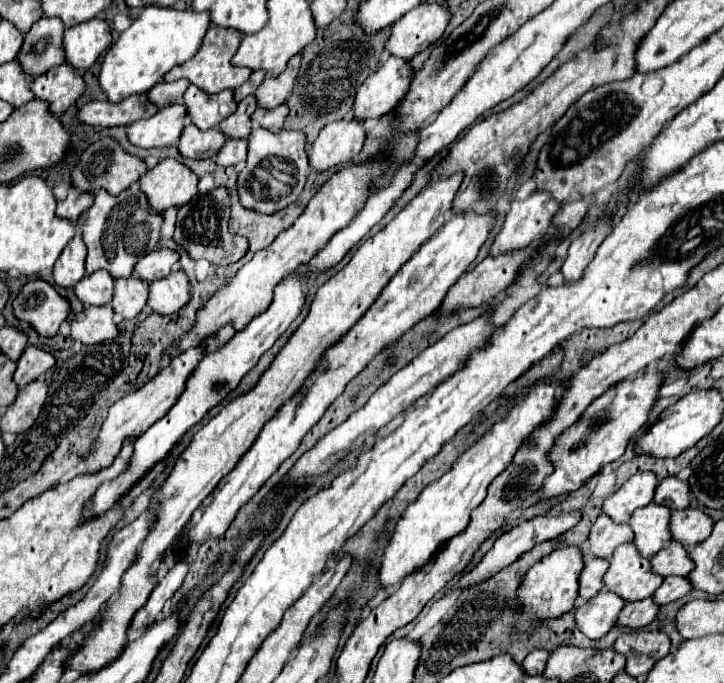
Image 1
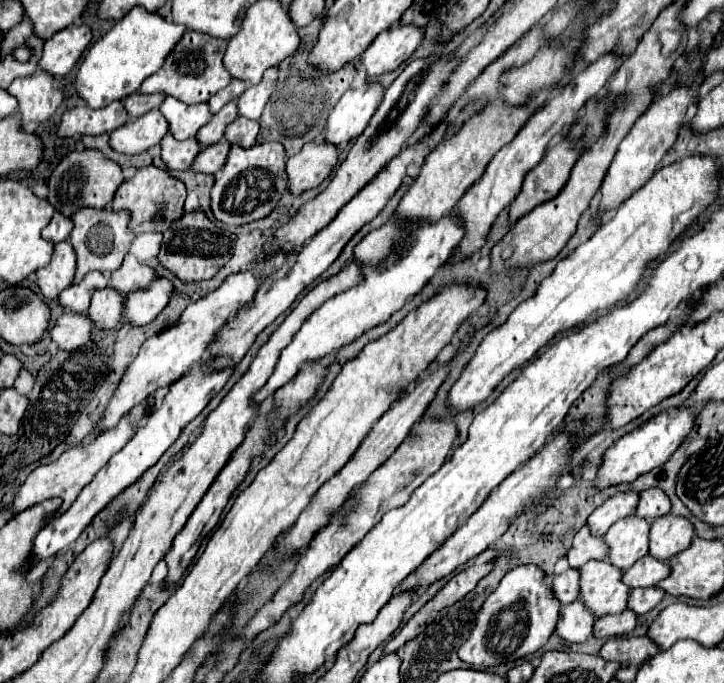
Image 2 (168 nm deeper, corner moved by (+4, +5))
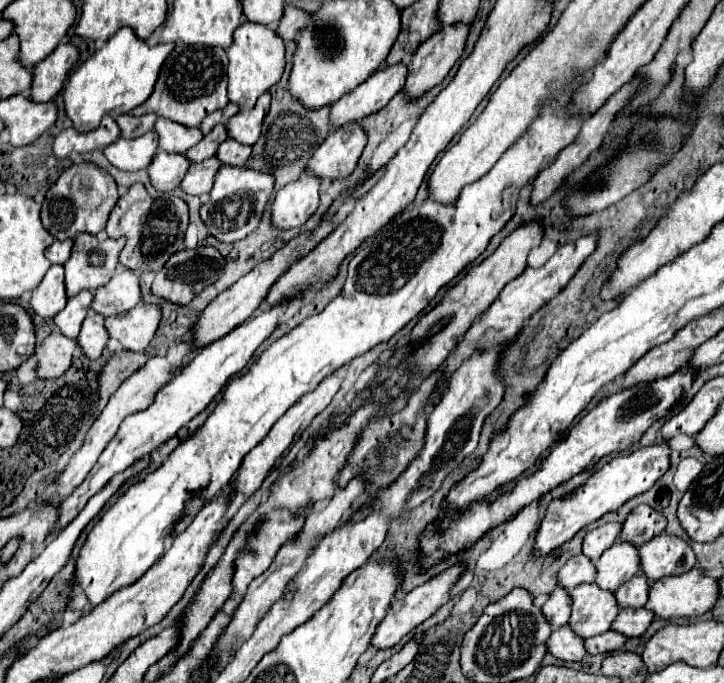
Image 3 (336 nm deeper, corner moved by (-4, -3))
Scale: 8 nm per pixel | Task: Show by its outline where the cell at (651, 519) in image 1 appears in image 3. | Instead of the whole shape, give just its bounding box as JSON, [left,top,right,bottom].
[594,541,640,591]

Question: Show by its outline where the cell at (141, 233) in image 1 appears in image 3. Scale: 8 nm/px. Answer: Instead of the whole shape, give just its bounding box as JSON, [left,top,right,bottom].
[64,233,124,299]

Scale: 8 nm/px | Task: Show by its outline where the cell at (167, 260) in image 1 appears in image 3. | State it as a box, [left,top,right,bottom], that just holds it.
[92,265,142,317]

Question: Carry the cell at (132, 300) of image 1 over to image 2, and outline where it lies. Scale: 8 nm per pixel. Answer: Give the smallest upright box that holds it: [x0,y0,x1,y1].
[88,287,126,329]

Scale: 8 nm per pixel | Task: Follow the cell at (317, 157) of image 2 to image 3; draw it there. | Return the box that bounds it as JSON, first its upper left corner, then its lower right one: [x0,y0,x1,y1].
[272,175,320,229]

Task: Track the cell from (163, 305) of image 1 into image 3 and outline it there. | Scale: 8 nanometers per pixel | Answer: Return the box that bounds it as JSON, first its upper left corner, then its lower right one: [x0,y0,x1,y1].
[104,305,160,351]

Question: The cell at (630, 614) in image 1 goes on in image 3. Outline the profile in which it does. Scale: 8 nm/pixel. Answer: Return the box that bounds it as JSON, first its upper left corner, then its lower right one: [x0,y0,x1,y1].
[584,633,626,655]

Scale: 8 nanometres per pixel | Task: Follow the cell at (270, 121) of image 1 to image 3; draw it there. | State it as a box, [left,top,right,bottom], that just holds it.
[216,139,252,167]

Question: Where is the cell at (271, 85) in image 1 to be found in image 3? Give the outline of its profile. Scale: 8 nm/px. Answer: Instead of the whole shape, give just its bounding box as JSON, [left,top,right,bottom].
[226,93,270,145]

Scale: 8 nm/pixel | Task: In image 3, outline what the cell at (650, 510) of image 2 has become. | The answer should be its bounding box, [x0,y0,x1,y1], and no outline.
[620,503,666,547]

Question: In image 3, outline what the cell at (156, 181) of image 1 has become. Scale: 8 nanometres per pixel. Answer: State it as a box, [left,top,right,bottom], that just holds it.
[106,183,188,273]

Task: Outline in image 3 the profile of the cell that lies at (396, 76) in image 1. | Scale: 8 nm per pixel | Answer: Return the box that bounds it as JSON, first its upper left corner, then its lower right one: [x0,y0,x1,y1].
[306,125,366,179]

